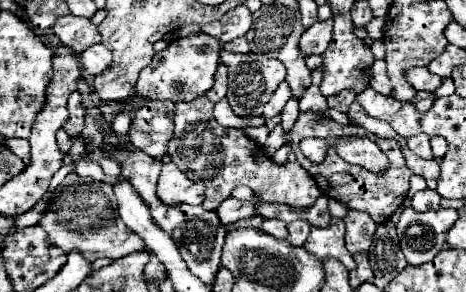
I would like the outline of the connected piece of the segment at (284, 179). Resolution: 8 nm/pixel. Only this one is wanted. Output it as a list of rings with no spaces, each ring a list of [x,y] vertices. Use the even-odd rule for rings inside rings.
[[[199,96],[191,102],[179,102],[175,110],[175,134],[167,148],[171,160],[179,170],[203,174],[207,168],[217,168],[217,186],[205,186],[207,194],[203,208],[215,210],[223,200],[231,196],[235,186],[249,186],[263,202],[279,202],[293,208],[307,208],[321,194],[315,180],[305,172],[299,162],[275,164],[263,150],[245,136],[243,130],[223,128],[213,118],[213,102],[207,96]]]

